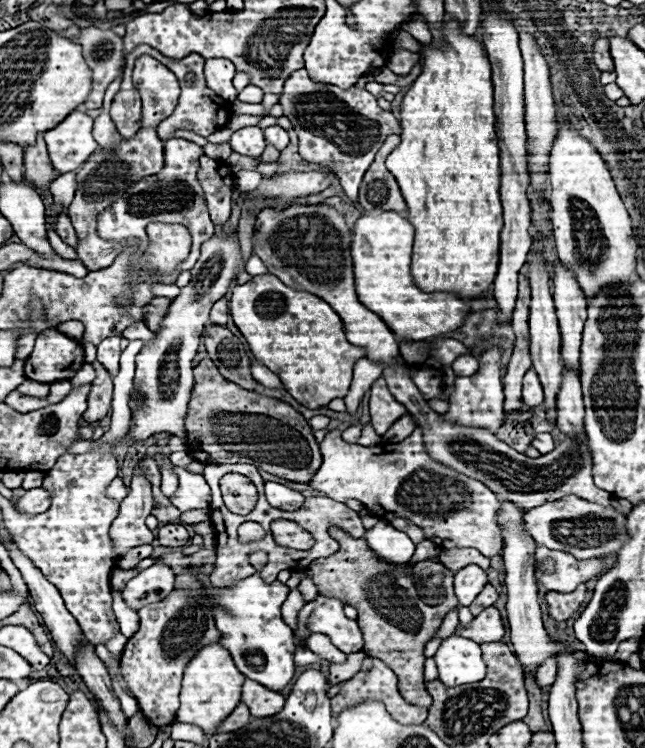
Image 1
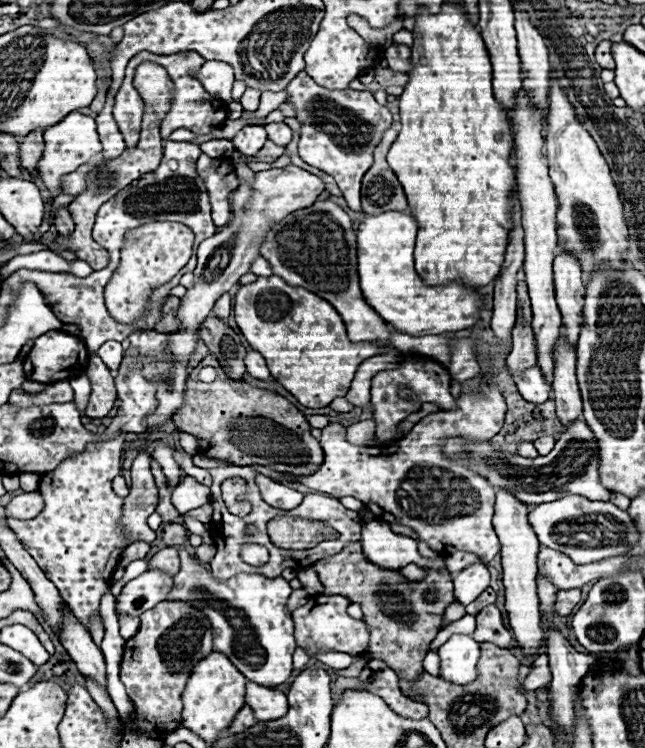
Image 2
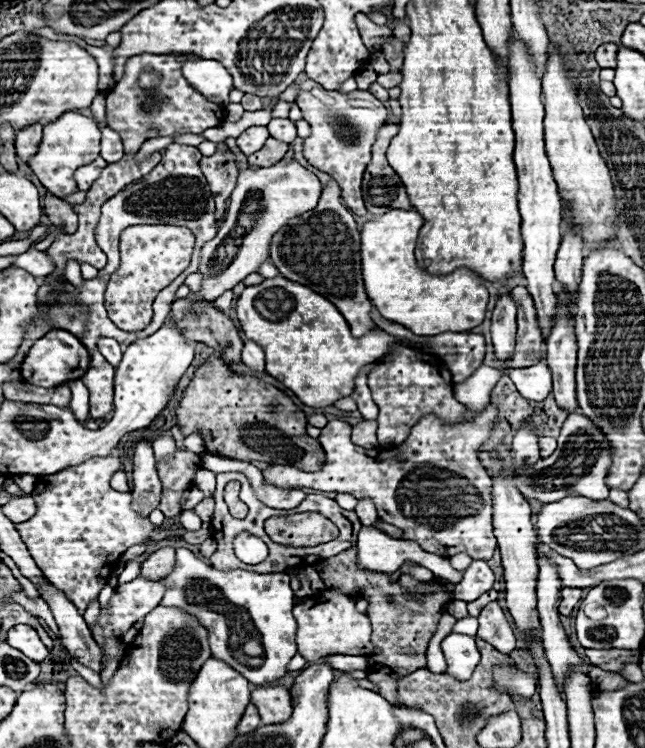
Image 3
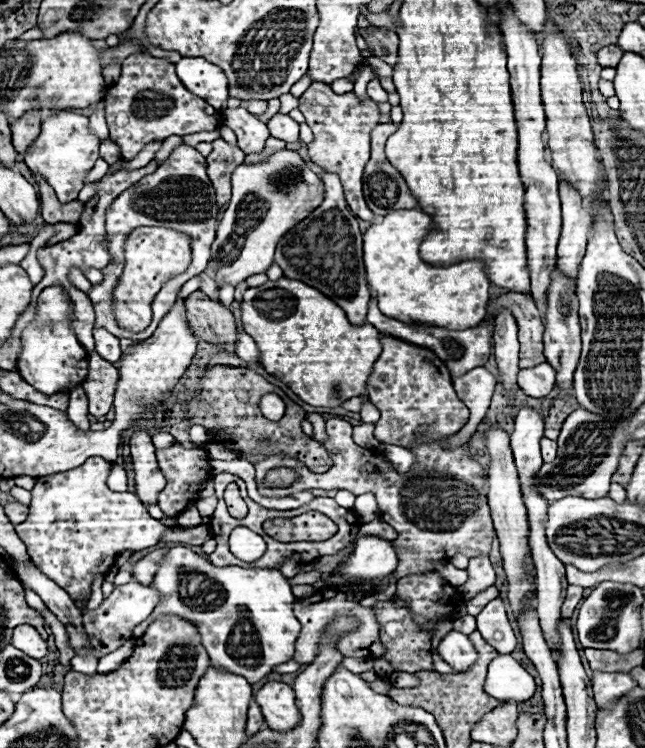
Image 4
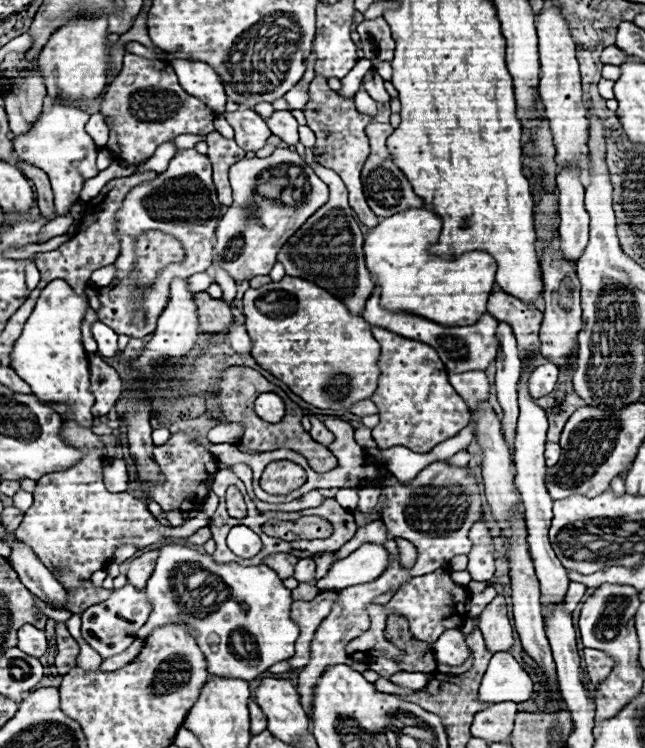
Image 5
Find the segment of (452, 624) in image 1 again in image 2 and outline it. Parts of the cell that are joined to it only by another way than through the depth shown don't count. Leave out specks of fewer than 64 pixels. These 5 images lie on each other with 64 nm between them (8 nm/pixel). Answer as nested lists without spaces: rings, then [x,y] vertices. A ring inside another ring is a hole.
[[[459,602],[452,603],[444,613],[444,621],[445,625],[450,625],[451,623],[459,620],[466,614],[465,606],[460,604]]]

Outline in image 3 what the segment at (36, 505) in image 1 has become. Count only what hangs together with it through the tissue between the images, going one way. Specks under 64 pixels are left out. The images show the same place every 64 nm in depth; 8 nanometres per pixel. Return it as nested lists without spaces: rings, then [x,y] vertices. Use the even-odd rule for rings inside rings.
[[[28,494],[24,498],[12,498],[8,504],[2,506],[2,510],[14,524],[18,524],[22,520],[28,520],[36,512],[36,504],[34,504],[32,496]]]

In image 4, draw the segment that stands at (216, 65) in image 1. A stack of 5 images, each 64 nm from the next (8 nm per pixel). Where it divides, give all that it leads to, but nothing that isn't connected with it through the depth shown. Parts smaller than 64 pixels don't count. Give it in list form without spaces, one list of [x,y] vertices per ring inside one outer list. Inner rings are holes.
[[[180,58],[175,66],[178,78],[190,92],[202,96],[210,106],[218,110],[226,108],[228,80],[218,66],[202,58]]]

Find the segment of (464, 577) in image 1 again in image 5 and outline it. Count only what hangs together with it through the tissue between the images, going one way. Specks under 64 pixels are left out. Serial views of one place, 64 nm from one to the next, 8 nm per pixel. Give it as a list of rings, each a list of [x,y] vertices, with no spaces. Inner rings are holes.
[[[482,514],[482,520],[474,522],[468,536],[474,542],[474,548],[468,554],[466,570],[470,572],[472,580],[478,580],[478,582],[490,580],[494,576],[494,542],[484,514]]]

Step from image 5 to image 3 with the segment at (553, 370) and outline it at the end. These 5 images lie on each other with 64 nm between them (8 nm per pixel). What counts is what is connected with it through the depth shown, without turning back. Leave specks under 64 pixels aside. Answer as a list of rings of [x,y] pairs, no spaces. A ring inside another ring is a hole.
[[[538,362],[530,368],[516,368],[504,374],[512,378],[518,392],[528,400],[542,402],[552,392],[552,372],[544,362]]]

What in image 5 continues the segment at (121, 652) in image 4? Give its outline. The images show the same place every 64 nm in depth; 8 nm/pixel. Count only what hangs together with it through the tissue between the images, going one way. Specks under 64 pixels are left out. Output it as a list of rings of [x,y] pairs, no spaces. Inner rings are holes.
[[[136,638],[124,652],[112,656],[112,658],[104,659],[99,669],[102,671],[114,671],[124,667],[136,658],[144,644],[144,640]]]

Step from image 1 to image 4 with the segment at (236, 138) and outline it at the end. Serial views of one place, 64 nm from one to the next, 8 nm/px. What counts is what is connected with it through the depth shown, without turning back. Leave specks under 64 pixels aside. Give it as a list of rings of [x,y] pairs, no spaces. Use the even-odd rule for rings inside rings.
[[[226,108],[223,111],[224,123],[228,124],[236,136],[238,136],[238,146],[246,152],[262,152],[264,142],[270,136],[268,128],[264,122],[260,122],[254,114],[250,114],[246,108]]]

